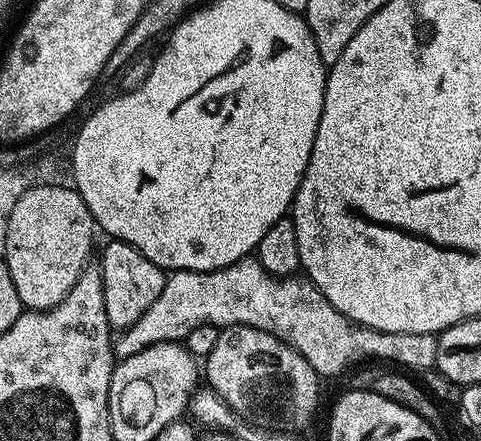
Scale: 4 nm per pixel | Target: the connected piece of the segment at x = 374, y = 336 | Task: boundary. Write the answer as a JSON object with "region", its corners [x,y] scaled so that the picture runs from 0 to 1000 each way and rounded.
{"region":[[[509,587],[468,610],[449,610],[441,619],[414,619],[412,615],[364,612],[343,635],[337,669],[312,687],[312,696],[279,735],[256,748],[239,766],[237,800],[243,812],[256,814],[270,805],[287,805],[287,796],[304,796],[304,787],[345,778],[347,773],[380,776],[407,741],[422,735],[472,741],[476,737],[518,737],[530,746],[551,746],[568,755],[580,773],[593,773],[667,857],[680,859],[696,846],[713,841],[721,828],[738,819],[757,819],[763,810],[792,810],[798,819],[817,819],[817,830],[857,837],[906,837],[906,807],[911,805],[909,757],[904,755],[796,755],[784,746],[765,746],[728,728],[719,714],[701,705],[676,673],[659,658],[655,646],[638,633],[609,624],[580,633],[563,628],[538,592]]]}

